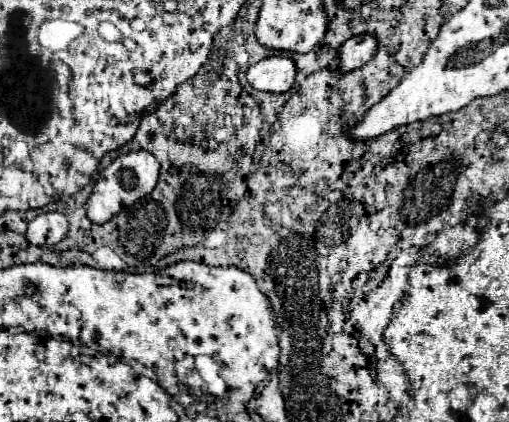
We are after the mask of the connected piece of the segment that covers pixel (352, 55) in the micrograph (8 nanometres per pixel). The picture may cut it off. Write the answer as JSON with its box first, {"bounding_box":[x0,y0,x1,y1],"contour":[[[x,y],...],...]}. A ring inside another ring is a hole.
{"bounding_box":[337,35,377,73],"contour":[[[357,35],[357,37],[351,37],[347,39],[339,51],[337,51],[337,71],[341,73],[349,73],[349,71],[355,71],[359,69],[361,65],[369,63],[373,53],[377,49],[377,41],[373,35]]]}

